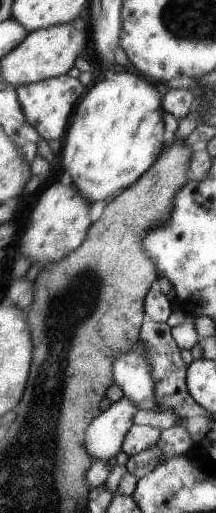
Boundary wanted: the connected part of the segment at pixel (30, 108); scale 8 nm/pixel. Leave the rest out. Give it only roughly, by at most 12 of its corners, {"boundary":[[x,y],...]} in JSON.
{"boundary":[[59,75],[16,92],[41,140],[60,140],[85,94]]}

